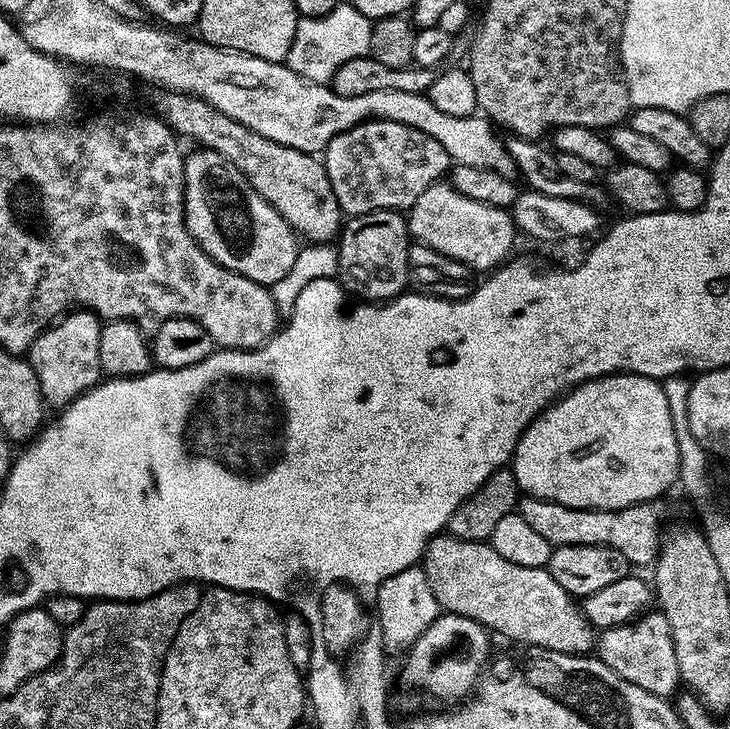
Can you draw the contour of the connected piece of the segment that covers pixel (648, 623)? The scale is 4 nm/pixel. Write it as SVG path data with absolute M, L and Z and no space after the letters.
M660 610L652 611L645 611L629 623L603 629L595 641L594 648L599 660L610 666L614 674L626 678L626 682L634 686L642 686L642 690L650 694L668 698L677 691L675 688L680 684L680 671L672 649L670 626Z

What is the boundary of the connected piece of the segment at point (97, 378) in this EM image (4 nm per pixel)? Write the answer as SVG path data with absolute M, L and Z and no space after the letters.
M69 311L63 318L45 328L28 349L26 359L38 378L40 394L49 405L67 406L88 389L101 383L102 369L98 358L101 323L95 312Z

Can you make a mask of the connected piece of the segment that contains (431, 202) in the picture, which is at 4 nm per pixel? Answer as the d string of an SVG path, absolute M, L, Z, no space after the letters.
M447 182L429 185L413 202L406 219L408 235L413 241L416 240L417 245L442 254L465 269L477 268L484 273L495 269L509 255L507 252L512 248L512 239L518 236L509 209L495 208L486 202L474 202L474 198L458 194L458 190L454 190Z

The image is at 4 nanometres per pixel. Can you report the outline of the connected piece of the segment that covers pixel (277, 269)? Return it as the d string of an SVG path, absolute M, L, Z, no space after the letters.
M192 151L196 152L184 156L184 227L214 263L242 274L256 284L273 286L294 266L298 251L296 233L281 218L278 210L274 210L274 206L265 202L248 185L244 175L233 164L228 164L217 152Z

